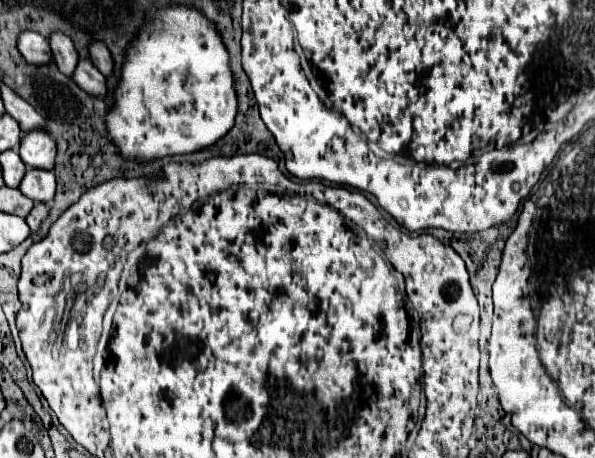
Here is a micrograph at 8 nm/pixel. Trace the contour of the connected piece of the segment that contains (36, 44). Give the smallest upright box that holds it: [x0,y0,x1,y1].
[18,30,50,64]

